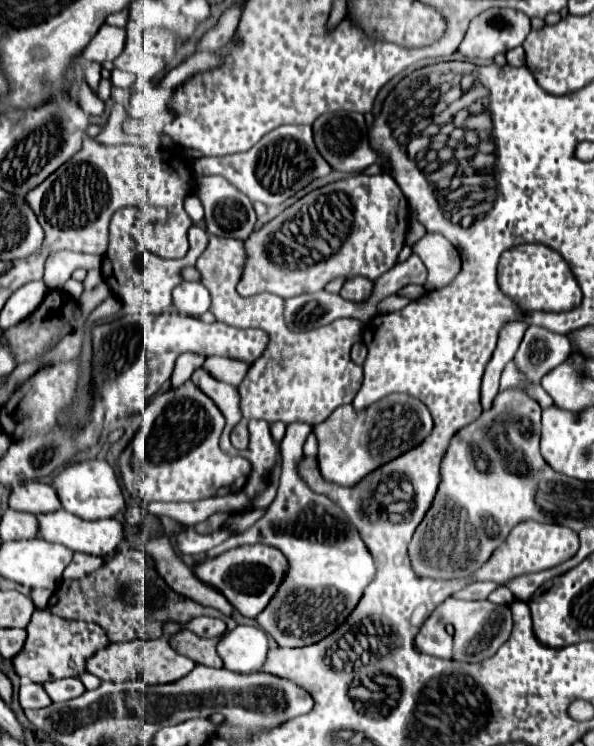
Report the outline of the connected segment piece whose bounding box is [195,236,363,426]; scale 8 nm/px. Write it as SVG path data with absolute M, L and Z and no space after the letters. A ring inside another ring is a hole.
M211 236L209 246L195 262L201 274L203 286L211 294L211 308L227 308L231 326L261 328L269 334L267 350L249 366L243 382L237 386L239 406L243 416L265 422L305 422L317 426L327 416L343 406L351 404L359 384L363 382L363 370L351 358L351 346L361 340L363 324L359 320L335 320L323 328L311 332L291 332L283 322L283 298L267 294L267 298L241 298L235 292L239 276L243 272L243 242L235 238Z

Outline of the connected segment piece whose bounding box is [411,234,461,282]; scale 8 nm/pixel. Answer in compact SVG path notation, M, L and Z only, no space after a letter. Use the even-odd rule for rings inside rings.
M425 234L411 246L411 250L427 266L439 266L439 282L451 282L461 268L455 246L441 234Z

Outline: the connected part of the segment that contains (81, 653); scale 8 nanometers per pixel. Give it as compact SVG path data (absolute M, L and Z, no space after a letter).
M35 610L27 630L27 640L21 652L13 658L13 668L17 676L27 676L33 682L49 682L69 676L79 676L85 672L85 662L103 646L107 646L107 636L103 628L93 622L79 622L79 620L65 620L59 616L51 616L45 610Z

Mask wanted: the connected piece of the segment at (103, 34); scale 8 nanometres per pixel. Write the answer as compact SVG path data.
M103 24L89 42L89 46L83 50L83 58L95 60L99 64L113 62L121 54L123 46L125 46L125 30Z

